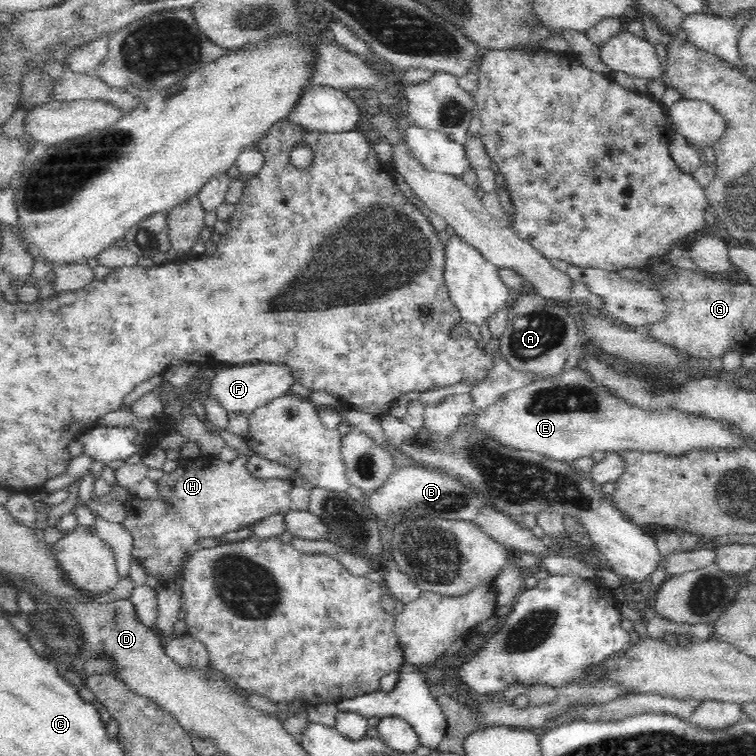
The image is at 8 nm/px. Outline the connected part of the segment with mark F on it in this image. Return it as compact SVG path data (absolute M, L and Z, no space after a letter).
M258 362L257 365L235 365L235 367L224 369L205 385L203 392L205 398L213 398L229 414L234 414L234 412L250 413L254 412L256 408L268 404L274 398L289 394L293 384L294 379L292 379L287 366Z

